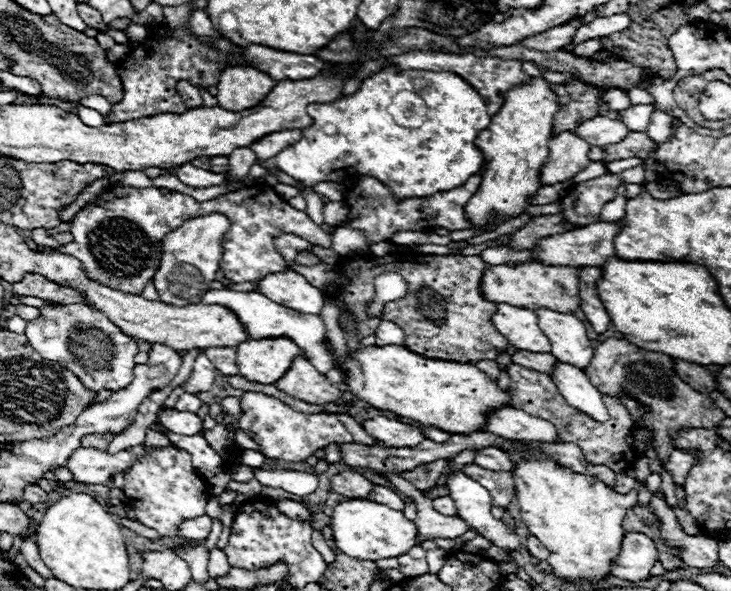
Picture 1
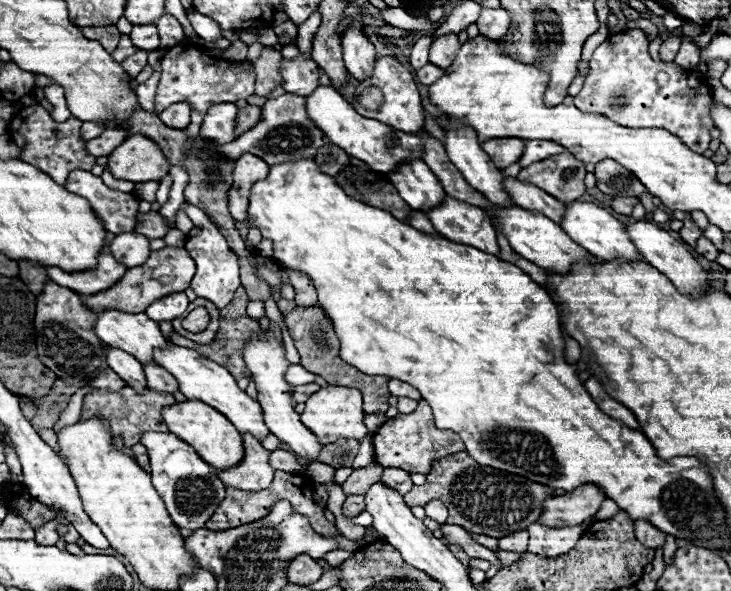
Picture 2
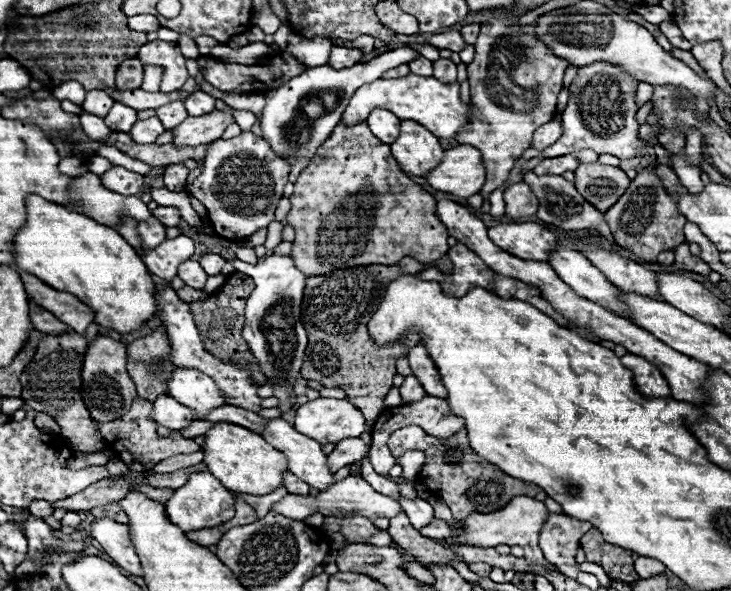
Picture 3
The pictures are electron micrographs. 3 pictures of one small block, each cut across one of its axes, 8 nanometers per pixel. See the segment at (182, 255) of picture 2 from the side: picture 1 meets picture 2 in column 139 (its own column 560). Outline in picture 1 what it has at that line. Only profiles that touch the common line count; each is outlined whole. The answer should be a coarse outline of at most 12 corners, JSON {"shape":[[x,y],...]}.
{"shape":[[490,266],[488,300],[524,308],[580,306],[572,266]]}

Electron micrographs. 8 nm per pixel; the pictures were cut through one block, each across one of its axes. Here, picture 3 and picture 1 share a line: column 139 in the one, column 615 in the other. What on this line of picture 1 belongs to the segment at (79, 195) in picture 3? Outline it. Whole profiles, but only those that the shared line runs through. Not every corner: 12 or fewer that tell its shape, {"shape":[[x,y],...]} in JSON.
{"shape":[[616,196],[602,208],[602,222],[616,222],[624,216],[624,196]]}

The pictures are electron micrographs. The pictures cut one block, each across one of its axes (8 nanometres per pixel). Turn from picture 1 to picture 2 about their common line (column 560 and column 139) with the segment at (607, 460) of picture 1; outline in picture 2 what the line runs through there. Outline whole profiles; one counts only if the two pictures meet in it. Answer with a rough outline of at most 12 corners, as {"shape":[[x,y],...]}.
{"shape":[[130,386],[84,396],[80,420],[110,424],[130,448],[144,432],[168,432],[160,410],[172,394]]}

